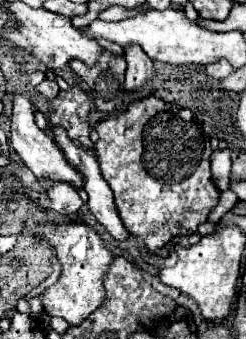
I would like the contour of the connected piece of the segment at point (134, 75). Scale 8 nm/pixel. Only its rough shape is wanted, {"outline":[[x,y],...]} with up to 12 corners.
{"outline":[[133,44],[125,48],[125,90],[147,86],[153,62]]}

